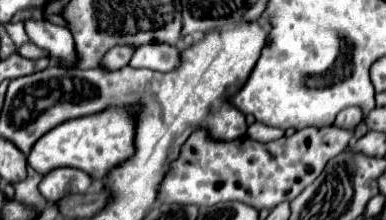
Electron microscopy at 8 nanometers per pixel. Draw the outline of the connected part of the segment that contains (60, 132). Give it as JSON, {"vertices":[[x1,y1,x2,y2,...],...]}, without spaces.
{"vertices":[[109,106,103,112,69,120,38,140,27,162,39,174,47,174,53,168,69,166,83,170,93,180,105,180,105,176,117,164,133,156,137,116,139,116,139,106]]}

